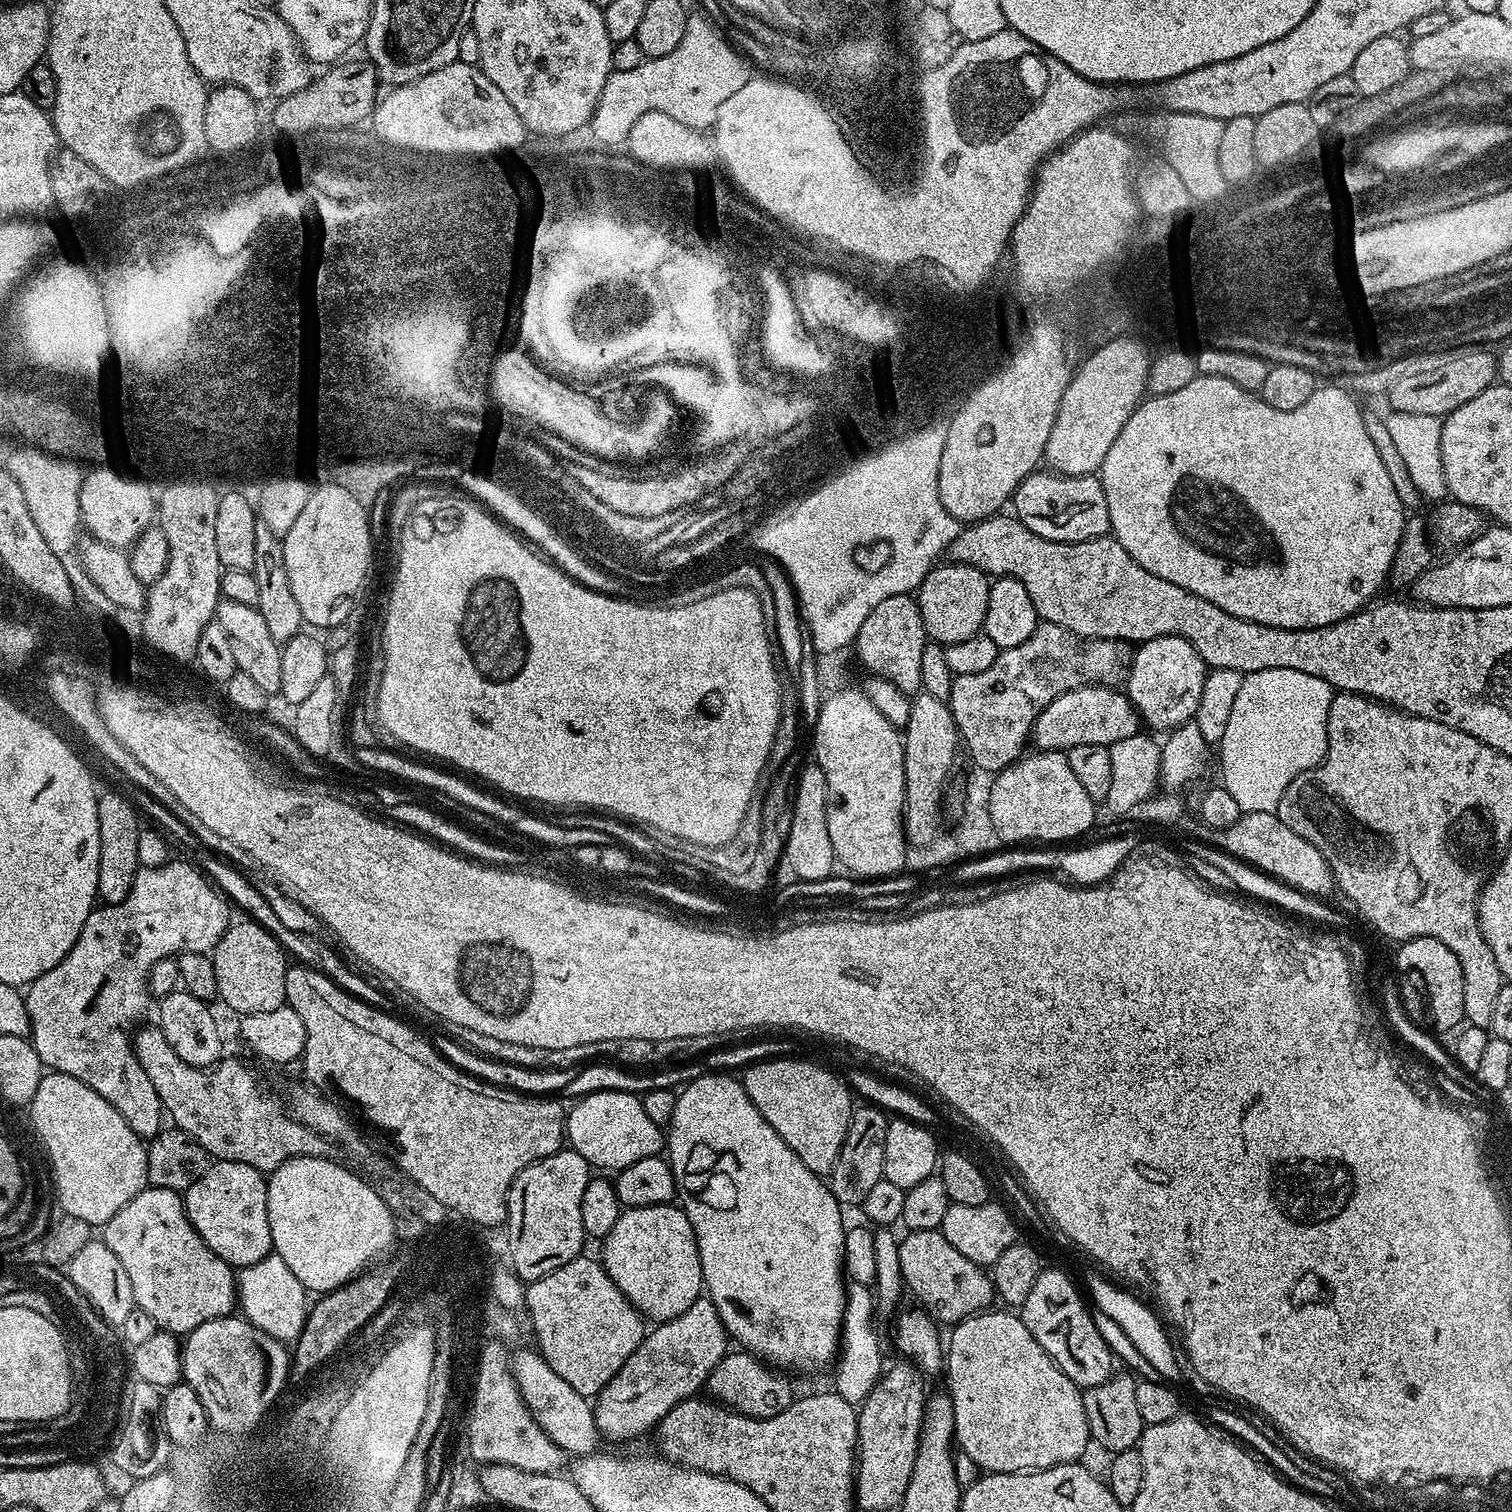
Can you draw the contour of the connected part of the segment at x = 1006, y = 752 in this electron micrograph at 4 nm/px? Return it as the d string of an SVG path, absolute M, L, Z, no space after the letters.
M1037 623L1034 634L1022 642L1022 646L1005 648L994 658L994 663L982 674L962 674L955 677L947 705L952 710L956 729L960 732L963 747L968 747L971 767L981 768L993 774L1015 764L1025 755L1024 743L1029 743L1036 719L1062 694L1075 688L1100 684L1104 688L1123 685L1128 679L1128 667L1132 665L1133 649L1123 640L1091 640L1074 634L1062 626Z

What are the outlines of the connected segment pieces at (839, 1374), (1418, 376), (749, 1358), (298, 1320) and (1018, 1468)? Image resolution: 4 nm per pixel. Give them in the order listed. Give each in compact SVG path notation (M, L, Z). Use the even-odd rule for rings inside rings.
M849 1283L844 1294L840 1351L834 1361L834 1390L842 1398L846 1398L846 1402L857 1406L863 1404L870 1390L874 1390L874 1386L880 1383L880 1377L886 1368L884 1352L880 1349L880 1336L876 1333L876 1320L878 1321L878 1313L873 1289L866 1284Z
M1479 351L1461 354L1452 353L1448 359L1421 366L1405 375L1405 378L1391 386L1386 393L1391 411L1406 414L1426 414L1427 416L1449 416L1458 406L1478 398L1482 390L1492 387L1498 380L1498 360L1493 354Z
M732 1350L718 1362L718 1366L714 1366L706 1392L719 1403L750 1418L774 1418L774 1414L782 1414L782 1410L790 1407L794 1399L792 1384L784 1376L787 1375L783 1371L765 1364L751 1352Z
M267 1256L237 1275L237 1299L244 1318L281 1342L295 1341L308 1311L308 1294L280 1256Z
M992 1311L975 1312L972 1316L967 1316L965 1320L961 1320L959 1324L951 1329L952 1337L949 1340L947 1337L946 1340L946 1373L948 1372L946 1388L952 1397L952 1405L954 1406L955 1443L958 1445L959 1451L963 1455L969 1456L985 1473L1038 1472L1041 1468L1053 1468L1059 1464L1070 1464L1079 1461L1081 1459L1080 1455L1087 1450L1088 1444L1090 1445L1083 1391L1074 1382L1070 1382L1070 1378L1066 1378L1066 1374L1062 1374L1062 1370L1053 1362L1050 1354L1046 1354L1046 1350L1042 1350L1042 1346L1038 1346L1034 1334L1030 1334L1030 1330L1026 1330L1026 1326L1021 1322L1015 1311Z

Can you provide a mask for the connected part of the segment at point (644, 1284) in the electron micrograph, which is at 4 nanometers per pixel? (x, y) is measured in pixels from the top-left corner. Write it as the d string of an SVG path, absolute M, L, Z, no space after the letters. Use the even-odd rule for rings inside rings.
M675 1203L624 1208L618 1222L614 1222L614 1230L603 1237L602 1244L604 1269L645 1321L673 1320L701 1299L705 1291L704 1275L694 1230L684 1209Z

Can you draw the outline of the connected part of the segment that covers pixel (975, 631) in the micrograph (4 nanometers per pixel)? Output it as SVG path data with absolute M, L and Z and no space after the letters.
M944 562L926 574L914 599L920 607L924 635L929 641L943 646L966 642L966 638L981 635L986 618L986 602L990 602L990 577L987 572L969 564Z

